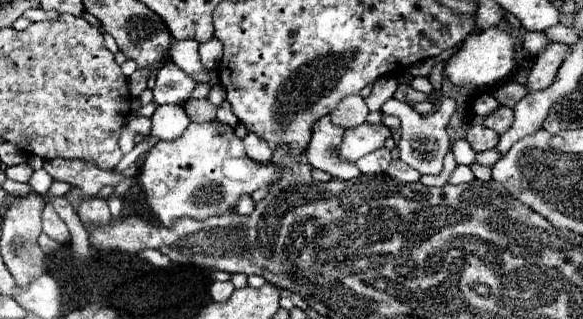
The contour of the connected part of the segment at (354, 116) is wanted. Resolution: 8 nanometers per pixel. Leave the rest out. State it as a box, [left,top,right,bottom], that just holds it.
[331,95,369,129]

